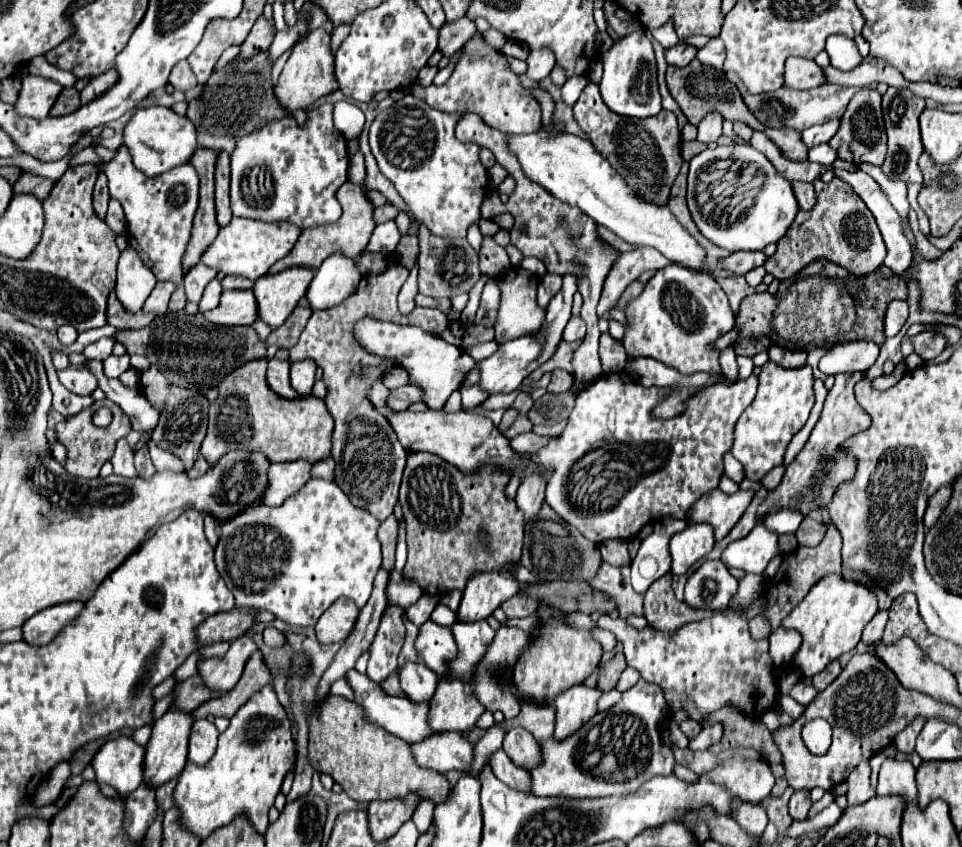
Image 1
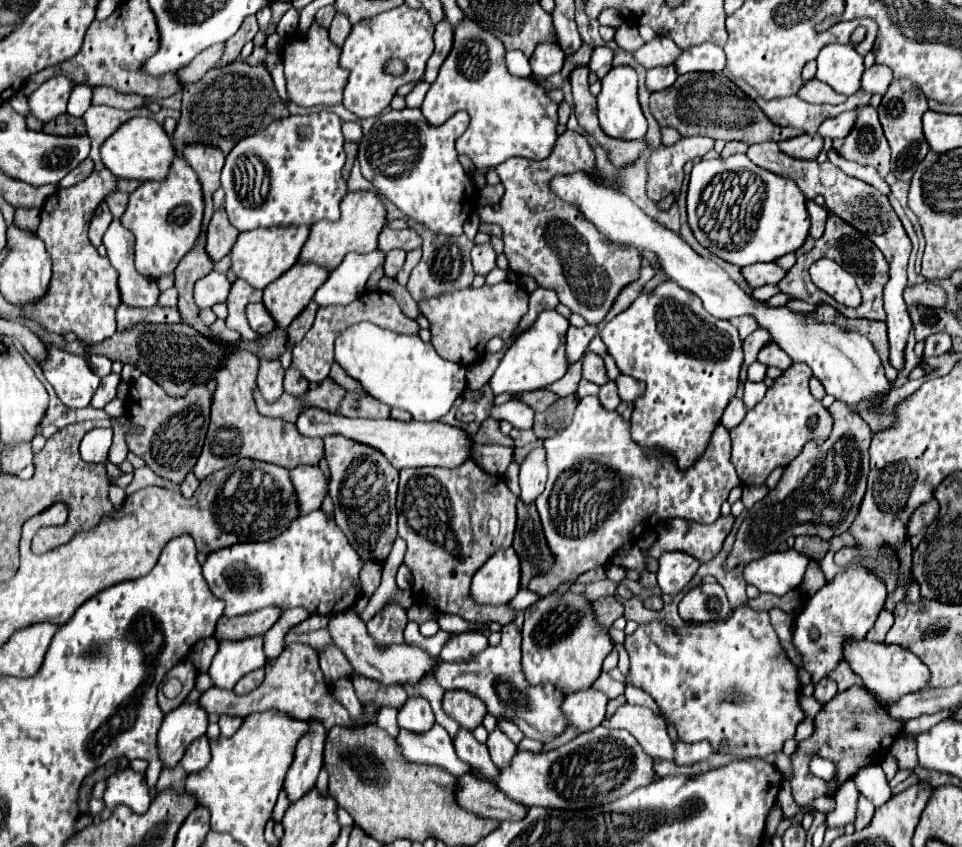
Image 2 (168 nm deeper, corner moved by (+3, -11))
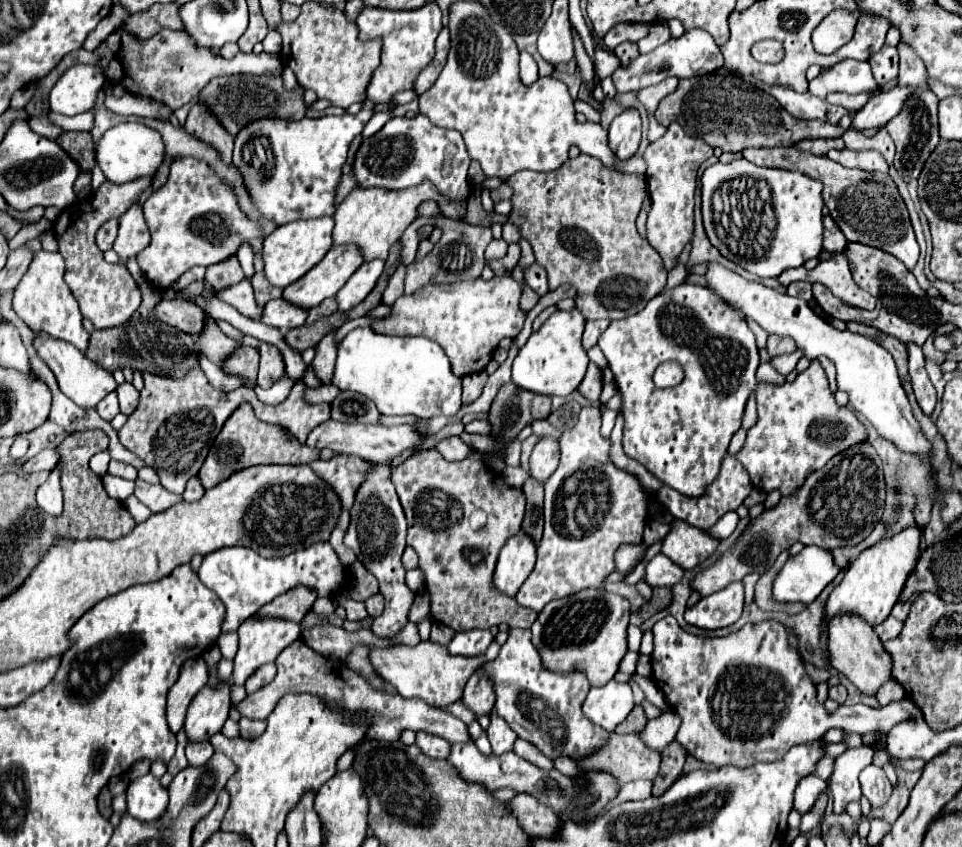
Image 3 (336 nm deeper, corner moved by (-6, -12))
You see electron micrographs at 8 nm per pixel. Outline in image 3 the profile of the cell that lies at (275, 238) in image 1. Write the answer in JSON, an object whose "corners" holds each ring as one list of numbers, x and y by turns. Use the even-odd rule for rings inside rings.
{"corners":[[321,217,321,219,299,219,287,225,281,225,277,231,265,237,263,247,263,261,265,261,265,275,275,285,285,289,293,281,301,279,309,269,313,269,325,253,333,247,331,231,333,231,333,217]]}

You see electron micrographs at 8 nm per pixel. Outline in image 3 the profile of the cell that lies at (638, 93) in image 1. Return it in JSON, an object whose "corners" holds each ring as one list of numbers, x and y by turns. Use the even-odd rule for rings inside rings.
{"corners":[[625,109,609,127,609,147,619,161,631,159,641,143,641,115,637,109]]}

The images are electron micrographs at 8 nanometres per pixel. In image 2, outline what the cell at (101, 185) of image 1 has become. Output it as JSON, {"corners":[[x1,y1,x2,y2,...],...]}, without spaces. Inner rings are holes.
{"corners":[[102,202,96,208,96,212,92,216,92,222,90,222,90,242,94,246,100,246,102,244,102,236,104,236,108,224,112,222,112,214,110,212,104,212,104,206,106,206,106,202]]}

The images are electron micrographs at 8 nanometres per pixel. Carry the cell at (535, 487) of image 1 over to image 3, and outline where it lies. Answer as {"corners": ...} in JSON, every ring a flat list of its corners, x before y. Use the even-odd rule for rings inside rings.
{"corners":[[545,435,539,437,539,443,535,445,533,453,531,453,531,477,537,481,545,481,559,463,559,447,557,447,557,439]]}

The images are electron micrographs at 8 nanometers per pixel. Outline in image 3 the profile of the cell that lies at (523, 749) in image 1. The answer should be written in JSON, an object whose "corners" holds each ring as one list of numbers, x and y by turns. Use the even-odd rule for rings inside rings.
{"corners":[[491,711,491,723,487,727,487,735,489,735,495,755,511,751,513,743,517,739,517,735,511,731,511,727,499,715,495,715,495,711]]}

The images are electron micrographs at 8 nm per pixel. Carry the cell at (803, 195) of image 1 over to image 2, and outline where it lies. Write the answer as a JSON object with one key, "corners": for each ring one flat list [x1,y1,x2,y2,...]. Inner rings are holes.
{"corners":[[814,200,806,202,806,210,810,214,810,236,812,238,820,238,824,232,824,224,826,224,826,208,820,208]]}

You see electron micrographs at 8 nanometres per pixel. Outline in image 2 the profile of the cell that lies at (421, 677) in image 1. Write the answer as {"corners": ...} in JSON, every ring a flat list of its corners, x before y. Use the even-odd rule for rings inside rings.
{"corners":[[410,696,398,710,398,724,410,732,426,732,434,724,430,702,422,696]]}

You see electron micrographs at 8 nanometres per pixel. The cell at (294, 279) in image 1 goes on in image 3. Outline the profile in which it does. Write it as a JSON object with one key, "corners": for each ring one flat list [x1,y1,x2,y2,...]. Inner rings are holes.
{"corners":[[333,245,329,253,305,277,285,287,283,297,303,309,319,305,349,281,349,277,363,265,363,255,357,245]]}

